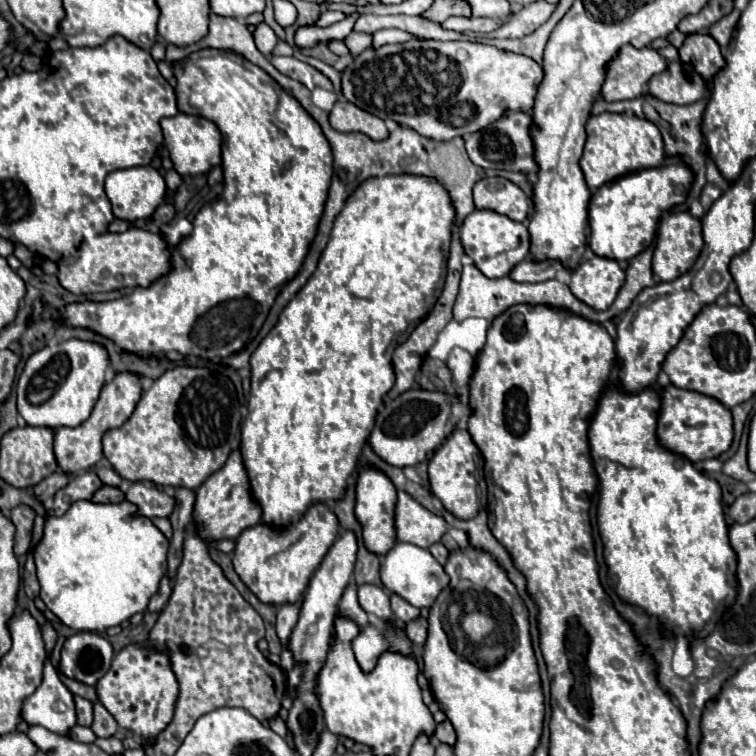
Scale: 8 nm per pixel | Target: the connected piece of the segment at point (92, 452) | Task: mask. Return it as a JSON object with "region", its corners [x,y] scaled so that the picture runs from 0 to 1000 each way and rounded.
{"region":[[[156,495],[151,497],[132,519],[132,526],[119,548],[119,553],[101,563],[101,566],[77,566],[71,571],[71,603],[77,611],[77,619],[85,627],[103,627],[108,622],[119,622],[124,619],[138,603],[135,603],[135,577],[140,569],[156,566],[159,561],[164,561],[172,548],[177,545],[183,529],[185,529],[185,500],[177,495]]]}

